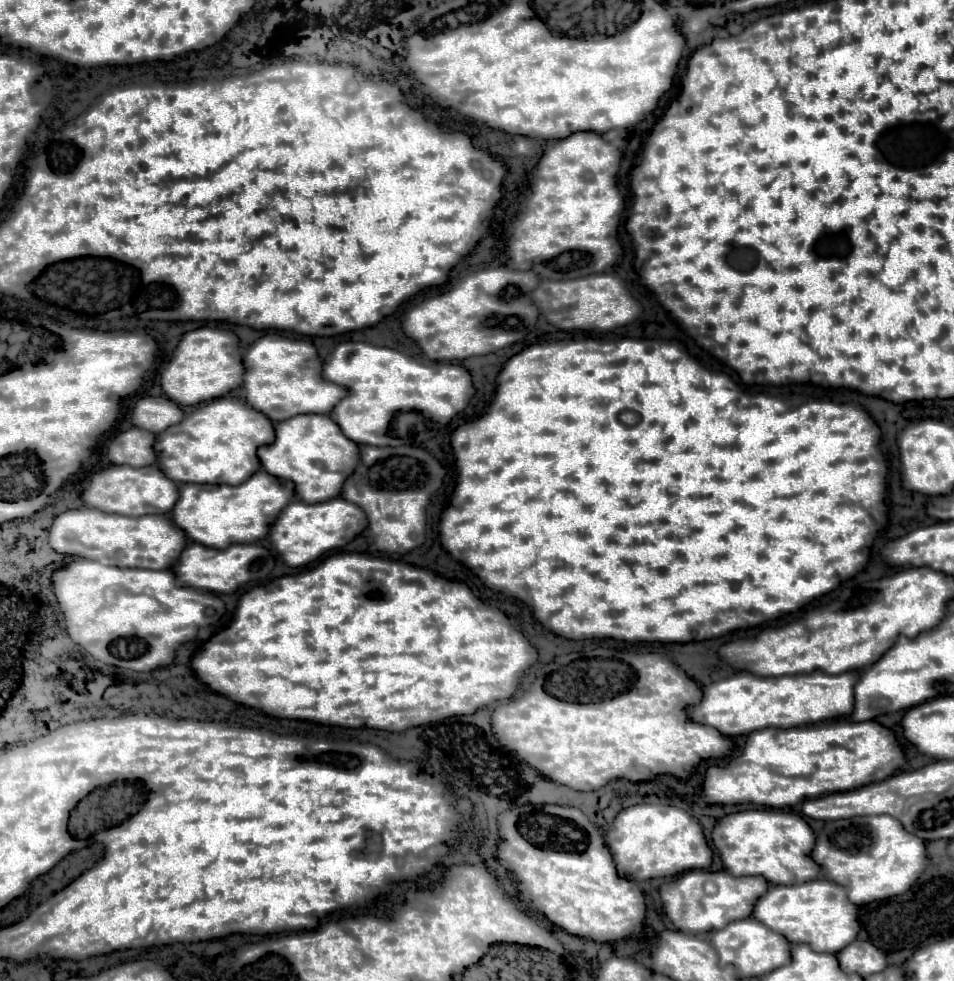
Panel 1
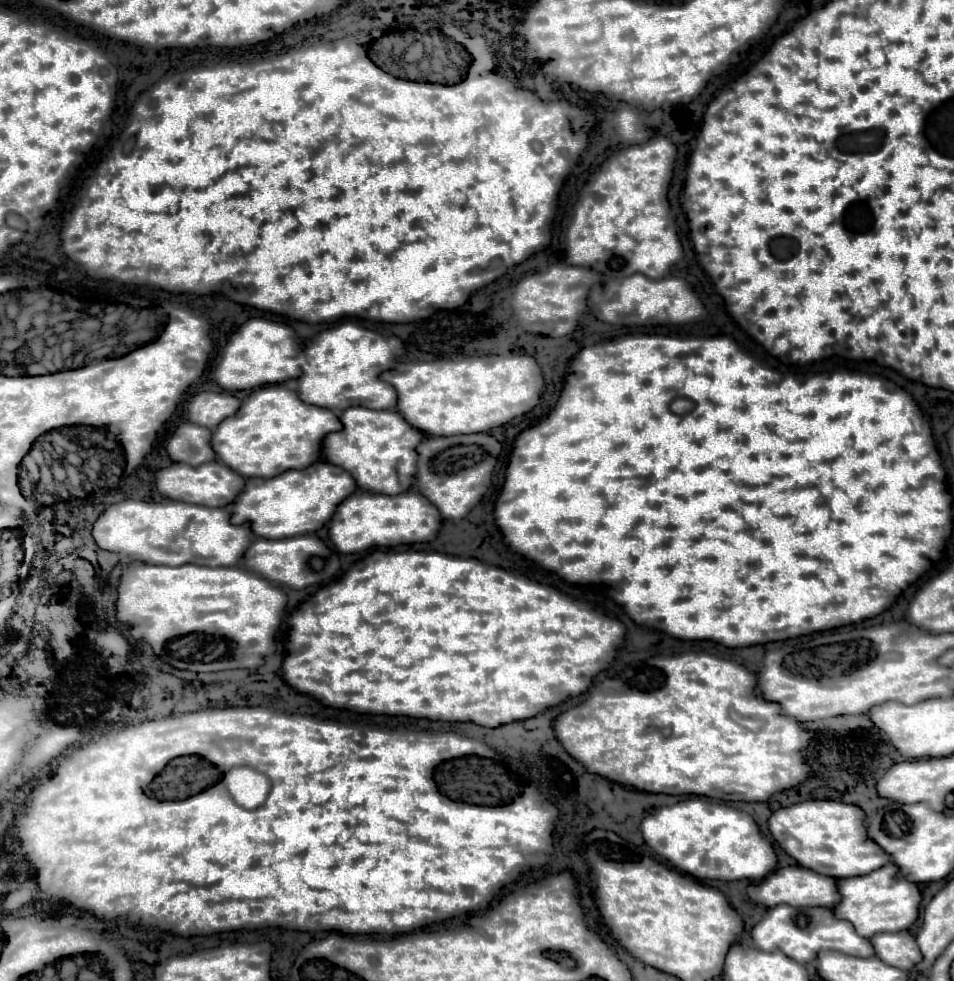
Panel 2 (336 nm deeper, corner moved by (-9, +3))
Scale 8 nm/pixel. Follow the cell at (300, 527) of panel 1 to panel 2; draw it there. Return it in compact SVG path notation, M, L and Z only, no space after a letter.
M355 491L337 507L335 515L331 517L329 539L333 549L339 553L361 553L377 547L431 541L439 531L439 525L439 511L417 491L407 491L401 495L373 495L365 491Z

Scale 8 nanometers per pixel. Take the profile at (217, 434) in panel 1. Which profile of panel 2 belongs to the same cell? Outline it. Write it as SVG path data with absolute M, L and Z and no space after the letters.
M267 385L257 391L253 391L239 407L239 411L233 417L227 417L221 421L213 435L211 435L211 447L215 451L215 457L233 469L235 473L243 477L277 477L279 473L287 469L305 469L311 463L315 463L321 457L321 439L331 433L339 431L341 423L337 415L329 409L321 409L315 405L303 403L295 391L285 389L281 385Z

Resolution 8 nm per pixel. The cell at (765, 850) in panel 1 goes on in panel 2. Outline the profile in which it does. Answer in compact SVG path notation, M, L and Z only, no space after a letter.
M823 799L801 801L791 807L777 809L767 823L773 841L801 867L833 879L843 879L867 875L889 863L887 853L883 853L873 841L867 841L863 821L865 815L859 807Z

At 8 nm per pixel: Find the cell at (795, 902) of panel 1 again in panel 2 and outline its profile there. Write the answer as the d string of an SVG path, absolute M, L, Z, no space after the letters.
M887 863L869 875L861 877L849 877L849 879L839 879L837 889L841 895L841 901L833 907L833 913L837 919L849 921L857 935L871 939L877 933L885 931L905 931L909 929L917 915L919 915L919 901L921 893L915 883L909 883L905 879L895 879L897 867L893 863Z

